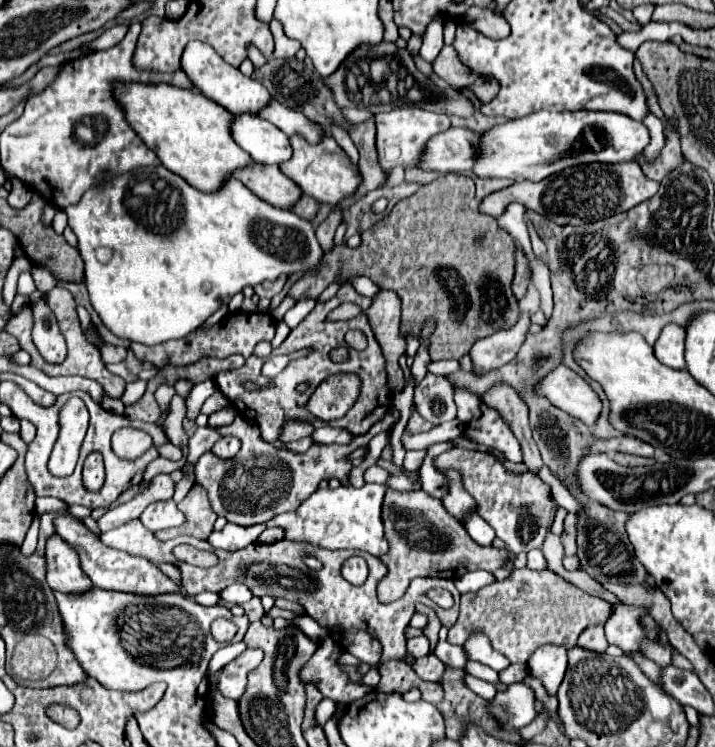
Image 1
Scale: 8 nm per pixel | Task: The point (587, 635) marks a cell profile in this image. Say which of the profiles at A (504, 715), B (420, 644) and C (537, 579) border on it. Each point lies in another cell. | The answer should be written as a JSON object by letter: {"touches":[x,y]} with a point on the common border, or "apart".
{"A":"apart","B":"apart","C":{"touches":[587,627]}}

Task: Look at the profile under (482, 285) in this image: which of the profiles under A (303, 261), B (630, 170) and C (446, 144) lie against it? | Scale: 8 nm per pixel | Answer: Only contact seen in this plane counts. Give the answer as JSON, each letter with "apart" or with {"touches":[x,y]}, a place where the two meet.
{"A":{"touches":[318,265]},"B":{"touches":[485,213]},"C":{"touches":[452,172]}}

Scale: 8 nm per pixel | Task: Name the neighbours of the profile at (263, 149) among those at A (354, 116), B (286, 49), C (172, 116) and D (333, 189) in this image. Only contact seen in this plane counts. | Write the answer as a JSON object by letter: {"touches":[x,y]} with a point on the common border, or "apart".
{"A":"apart","B":"apart","C":{"touches":[236,142]},"D":{"touches":[291,152]}}

